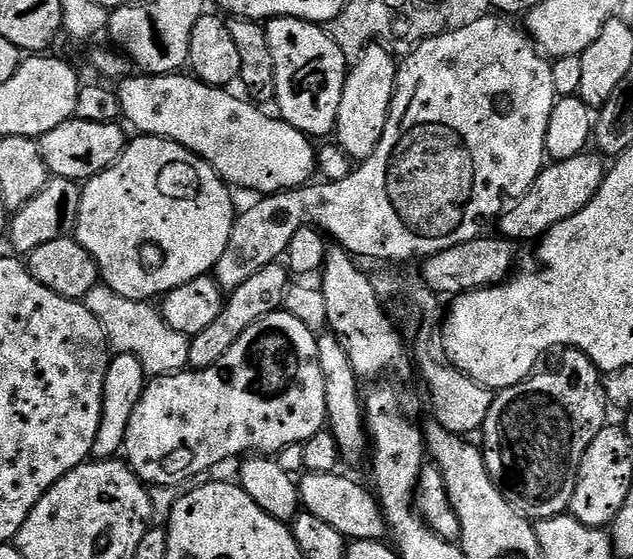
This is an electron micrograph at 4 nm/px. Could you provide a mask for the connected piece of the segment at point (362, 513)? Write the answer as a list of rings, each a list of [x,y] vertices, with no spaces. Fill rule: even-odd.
[[[314,472],[304,473],[298,481],[304,511],[315,514],[323,522],[330,523],[347,540],[384,541],[387,538],[386,534],[389,534],[389,527],[380,501],[367,486],[366,489],[359,483],[341,475],[337,472],[327,475],[317,475]]]

